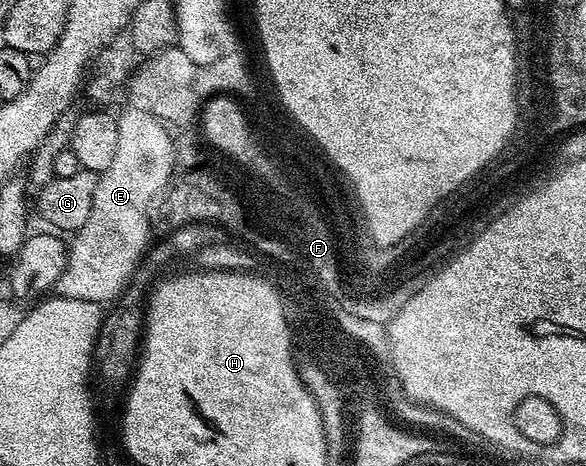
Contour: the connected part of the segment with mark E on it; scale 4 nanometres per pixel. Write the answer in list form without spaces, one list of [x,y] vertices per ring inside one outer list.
[[[135,108],[126,110],[118,118],[120,127],[114,160],[110,168],[98,175],[94,208],[86,224],[75,231],[73,238],[76,239],[71,239],[68,247],[68,263],[54,287],[55,293],[65,298],[101,304],[112,304],[119,299],[150,249],[152,217],[159,206],[161,209],[174,178],[172,165],[178,162],[177,147],[168,135],[169,127],[155,113]]]

